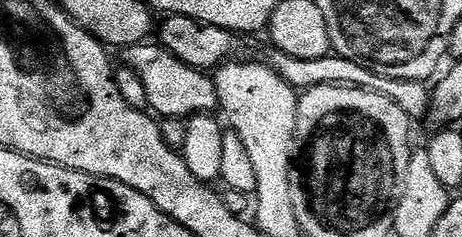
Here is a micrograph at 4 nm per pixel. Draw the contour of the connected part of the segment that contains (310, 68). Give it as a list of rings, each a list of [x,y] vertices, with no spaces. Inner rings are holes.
[[[269,49],[269,52],[263,55],[263,59],[276,75],[283,77],[283,81],[287,81],[287,85],[291,85],[298,93],[310,91],[312,87],[362,87],[365,91],[374,91],[395,101],[395,105],[399,105],[399,109],[403,109],[403,113],[407,113],[410,120],[424,120],[429,114],[431,91],[422,81],[399,81],[379,77],[371,73],[371,69],[363,69],[363,65],[355,65],[355,61],[347,61],[336,53],[315,57],[315,61],[299,61],[299,57],[290,57],[282,51]]]

